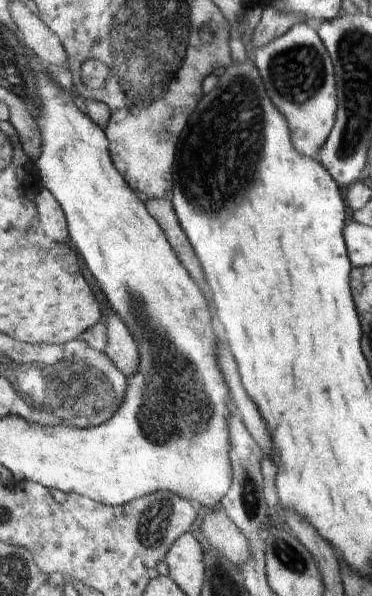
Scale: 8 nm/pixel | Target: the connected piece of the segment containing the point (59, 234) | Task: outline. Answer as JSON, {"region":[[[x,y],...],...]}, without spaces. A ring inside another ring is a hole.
{"region":[[[46,188],[38,192],[36,196],[36,206],[39,207],[38,226],[44,226],[44,232],[50,238],[56,240],[66,240],[68,230],[66,230],[67,222],[64,220],[64,212],[60,203],[54,198],[54,195]]]}

